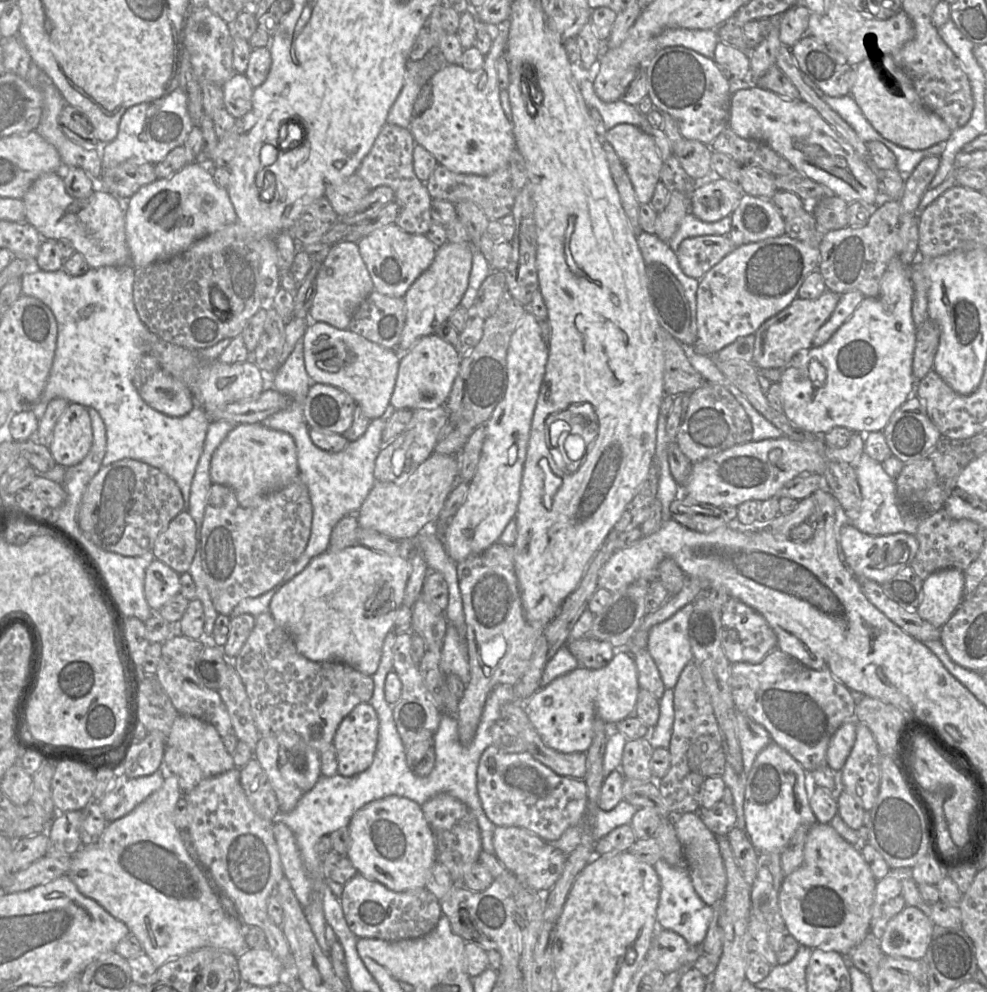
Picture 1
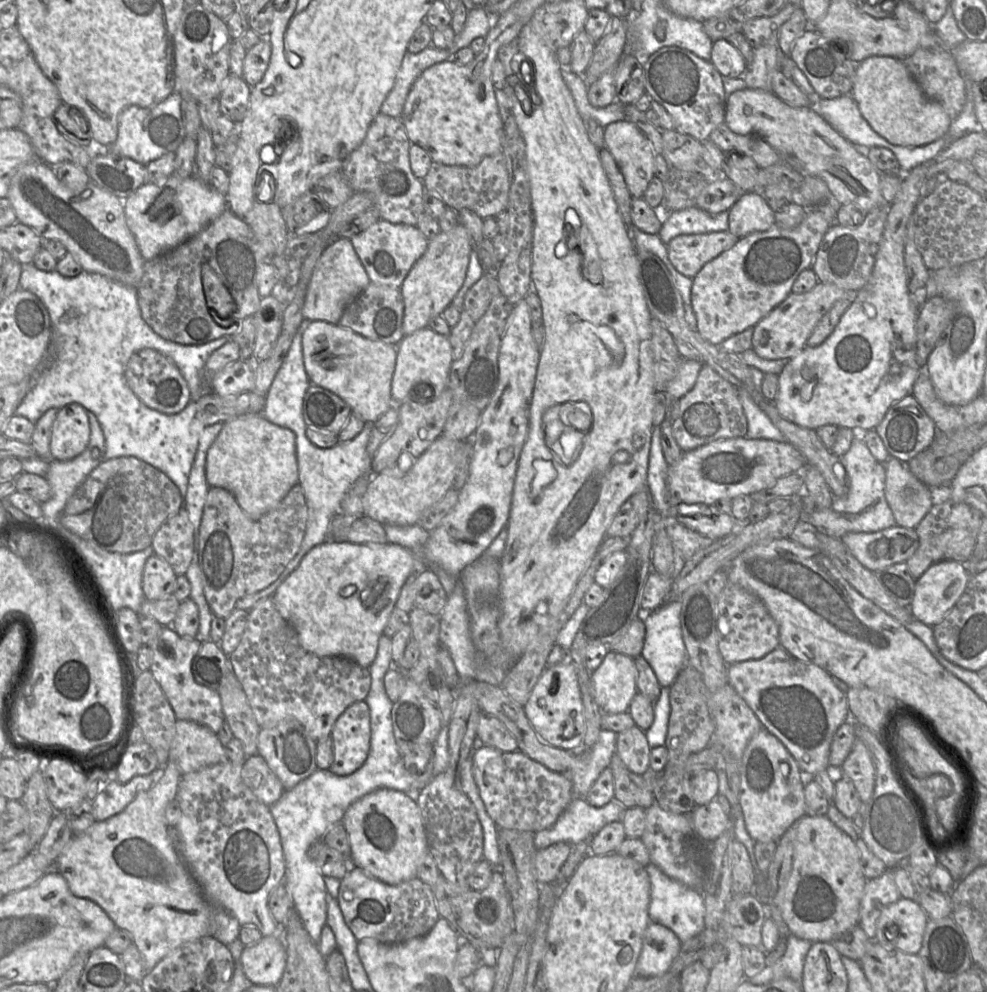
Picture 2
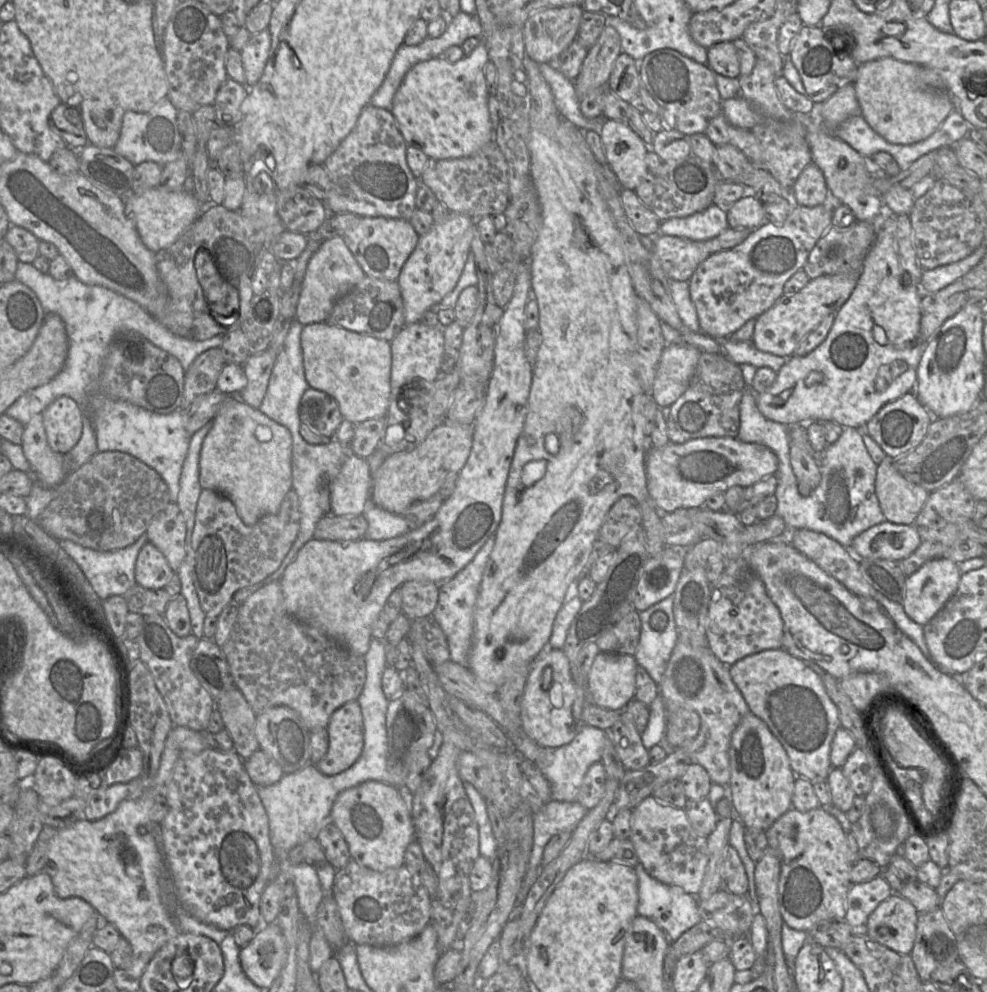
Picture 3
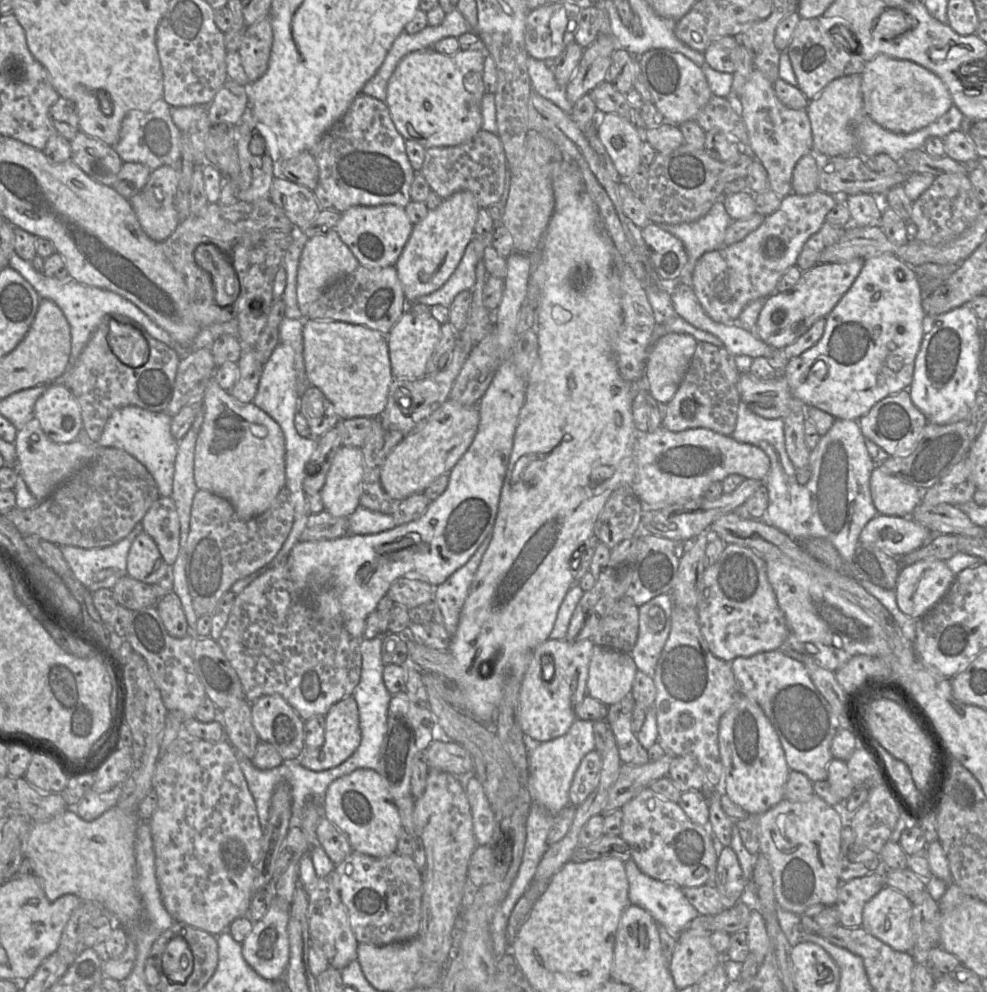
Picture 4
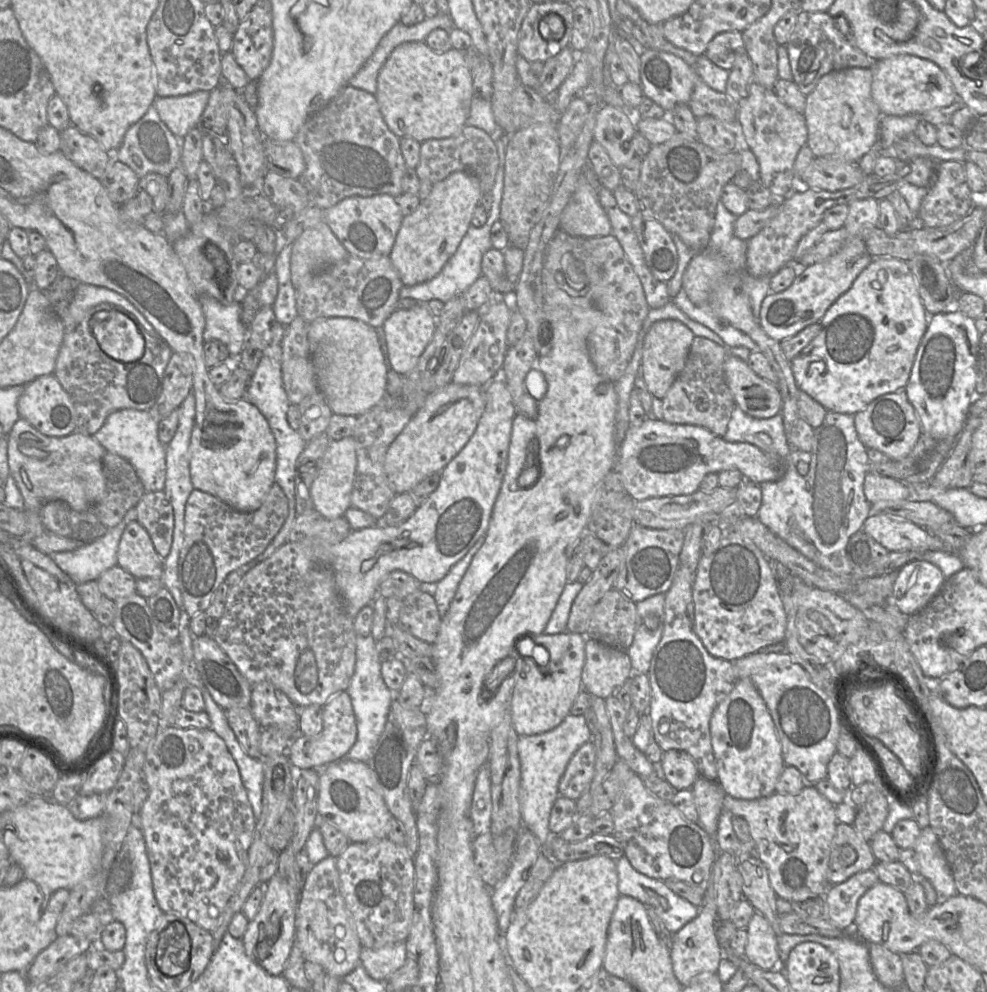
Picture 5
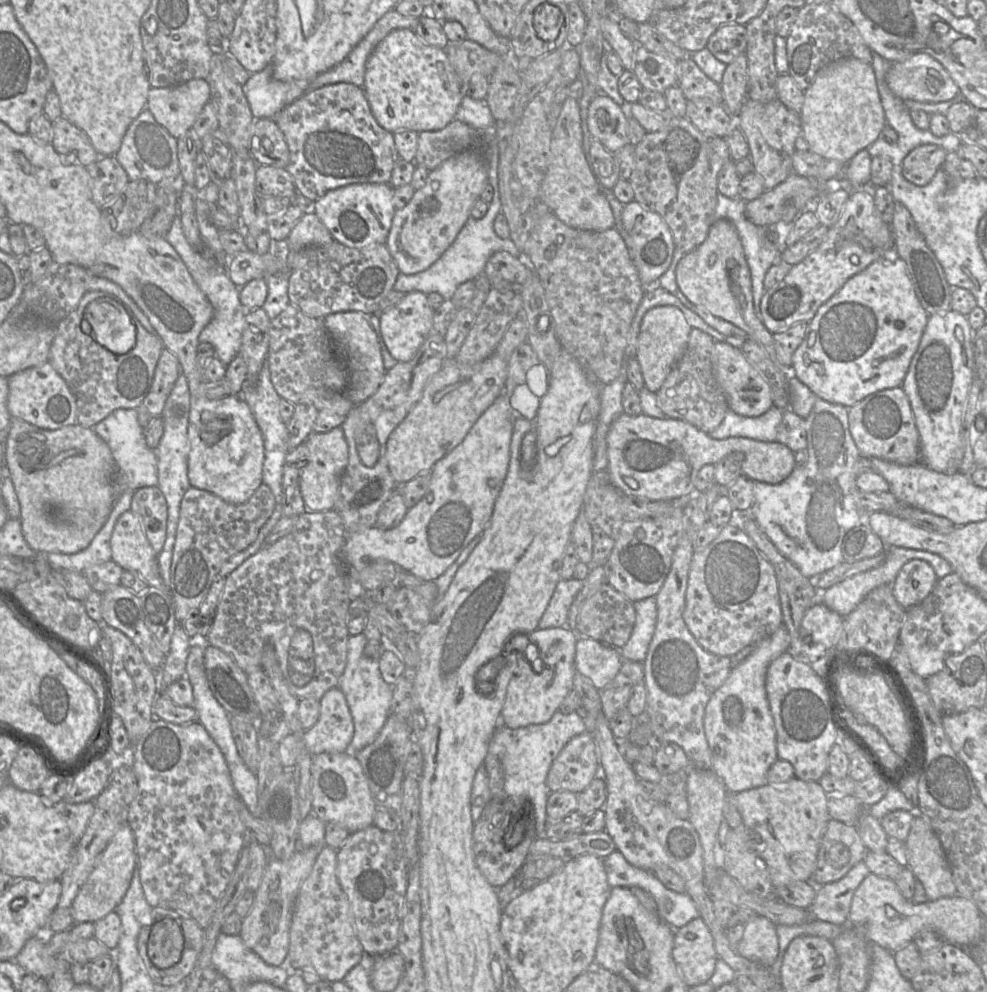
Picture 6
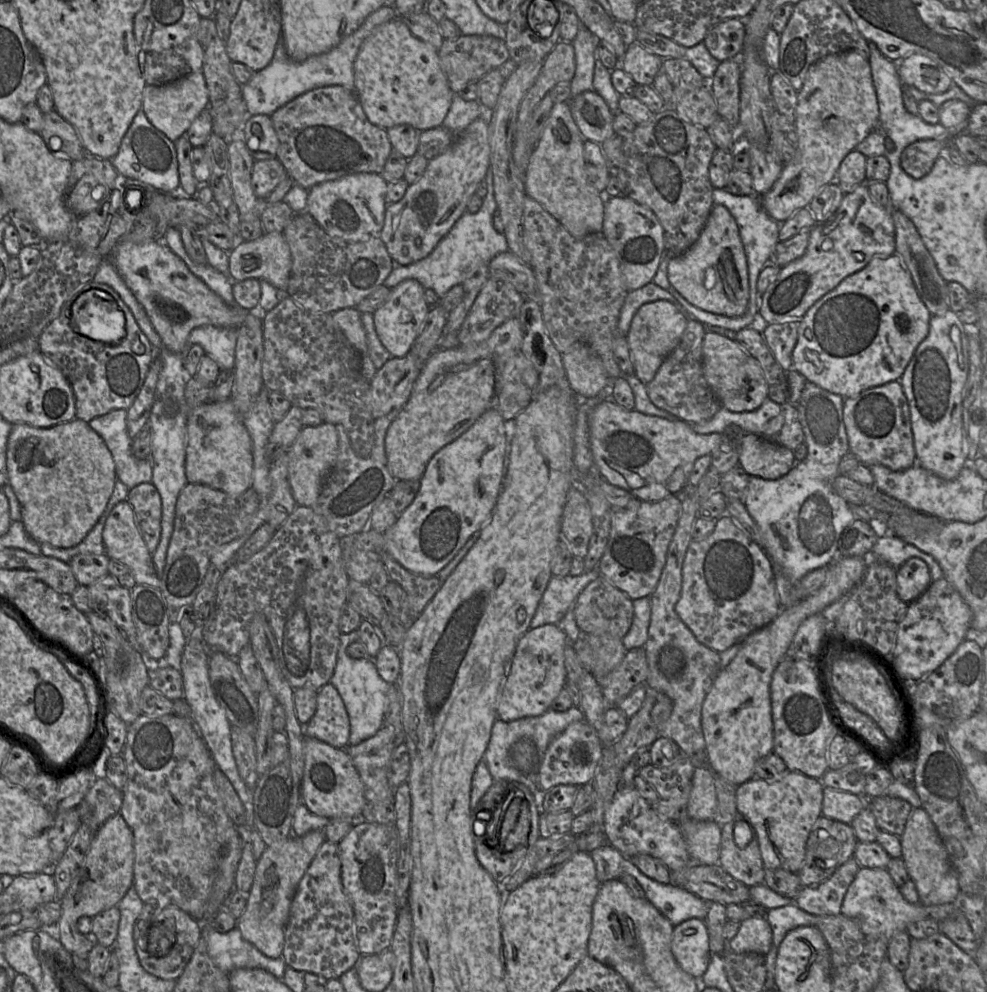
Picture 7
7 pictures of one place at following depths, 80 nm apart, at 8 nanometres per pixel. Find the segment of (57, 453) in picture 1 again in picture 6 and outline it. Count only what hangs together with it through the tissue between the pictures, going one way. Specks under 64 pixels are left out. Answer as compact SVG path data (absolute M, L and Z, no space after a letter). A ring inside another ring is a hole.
M49 362L21 370L9 376L7 381L7 408L12 419L21 419L47 430L59 429L77 422L75 397Z

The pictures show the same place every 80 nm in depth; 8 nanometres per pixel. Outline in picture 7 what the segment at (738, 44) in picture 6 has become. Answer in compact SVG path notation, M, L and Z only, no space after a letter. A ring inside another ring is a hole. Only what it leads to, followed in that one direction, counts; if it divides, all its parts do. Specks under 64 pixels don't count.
M731 18L713 26L708 31L704 43L709 53L719 62L737 59L743 50L745 34L745 21Z

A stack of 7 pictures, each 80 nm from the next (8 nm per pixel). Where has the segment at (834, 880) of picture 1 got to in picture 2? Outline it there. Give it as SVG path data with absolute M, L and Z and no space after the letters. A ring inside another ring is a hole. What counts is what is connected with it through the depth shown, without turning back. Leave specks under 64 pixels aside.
M803 816L795 822L793 863L780 905L789 932L811 942L831 942L858 925L859 908L868 879L863 874L858 848L855 842L836 827L827 816Z

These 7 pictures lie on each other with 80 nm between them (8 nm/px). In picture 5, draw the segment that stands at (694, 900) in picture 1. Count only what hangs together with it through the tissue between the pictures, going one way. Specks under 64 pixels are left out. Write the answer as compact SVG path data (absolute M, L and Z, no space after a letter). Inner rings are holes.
M625 855L616 860L616 868L620 895L651 906L672 935L698 915L699 908L675 894L663 880L636 871Z

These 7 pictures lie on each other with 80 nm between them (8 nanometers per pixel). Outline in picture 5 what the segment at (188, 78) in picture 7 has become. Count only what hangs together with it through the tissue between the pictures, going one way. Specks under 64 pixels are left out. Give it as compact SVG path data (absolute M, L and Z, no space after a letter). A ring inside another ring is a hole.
M198 90L181 96L156 96L153 105L161 120L178 138L196 126L209 99L209 91Z

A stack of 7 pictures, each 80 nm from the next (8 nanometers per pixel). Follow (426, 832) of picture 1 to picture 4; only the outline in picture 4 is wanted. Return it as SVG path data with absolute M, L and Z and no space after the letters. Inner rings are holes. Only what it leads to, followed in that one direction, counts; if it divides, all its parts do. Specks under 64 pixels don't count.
M360 768L333 781L325 794L323 816L345 834L354 851L377 858L397 852L403 824L386 782L373 769Z

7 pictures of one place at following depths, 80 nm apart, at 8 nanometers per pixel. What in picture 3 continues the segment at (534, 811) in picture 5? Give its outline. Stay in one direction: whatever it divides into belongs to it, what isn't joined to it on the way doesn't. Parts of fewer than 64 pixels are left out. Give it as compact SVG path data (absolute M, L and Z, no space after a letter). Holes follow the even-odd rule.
M583 724L578 734L568 744L544 752L543 767L540 769L551 787L551 800L573 802L589 767L602 759L608 731Z

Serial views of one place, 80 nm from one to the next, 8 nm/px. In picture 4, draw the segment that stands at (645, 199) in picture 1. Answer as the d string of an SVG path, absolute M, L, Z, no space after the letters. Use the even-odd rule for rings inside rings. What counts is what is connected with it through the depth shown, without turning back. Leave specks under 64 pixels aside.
M604 113L596 133L620 177L633 175L641 166L643 132L618 114Z

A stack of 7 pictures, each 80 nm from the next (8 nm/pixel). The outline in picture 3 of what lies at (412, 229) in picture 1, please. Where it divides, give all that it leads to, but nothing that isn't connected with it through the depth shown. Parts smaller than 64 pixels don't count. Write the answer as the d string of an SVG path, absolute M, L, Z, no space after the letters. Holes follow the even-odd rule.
M367 104L361 111L354 128L322 164L331 181L331 188L324 201L327 210L333 214L351 213L358 216L409 221L417 208L415 197L419 180L414 177L407 165L407 146L392 113Z

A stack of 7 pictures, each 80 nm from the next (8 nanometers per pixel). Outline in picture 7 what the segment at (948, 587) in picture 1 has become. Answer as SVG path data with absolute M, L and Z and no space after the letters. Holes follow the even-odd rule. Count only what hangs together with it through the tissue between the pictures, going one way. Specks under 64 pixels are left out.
M917 557L908 559L897 568L896 580L898 596L906 603L920 597L932 583L929 567Z

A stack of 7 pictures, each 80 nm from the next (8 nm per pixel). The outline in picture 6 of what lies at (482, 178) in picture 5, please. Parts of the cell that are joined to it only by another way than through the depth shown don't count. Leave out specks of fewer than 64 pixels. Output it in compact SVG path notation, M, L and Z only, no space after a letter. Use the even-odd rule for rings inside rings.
M454 119L440 130L419 133L415 165L431 171L446 159L466 150L478 153L488 167L490 137L483 130Z

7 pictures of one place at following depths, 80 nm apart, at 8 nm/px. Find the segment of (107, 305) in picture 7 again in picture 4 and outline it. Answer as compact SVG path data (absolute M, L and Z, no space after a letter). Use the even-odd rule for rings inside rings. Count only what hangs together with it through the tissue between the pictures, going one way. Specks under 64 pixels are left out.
M112 317L108 320L107 342L112 353L127 366L138 367L148 358L148 344L140 330Z

